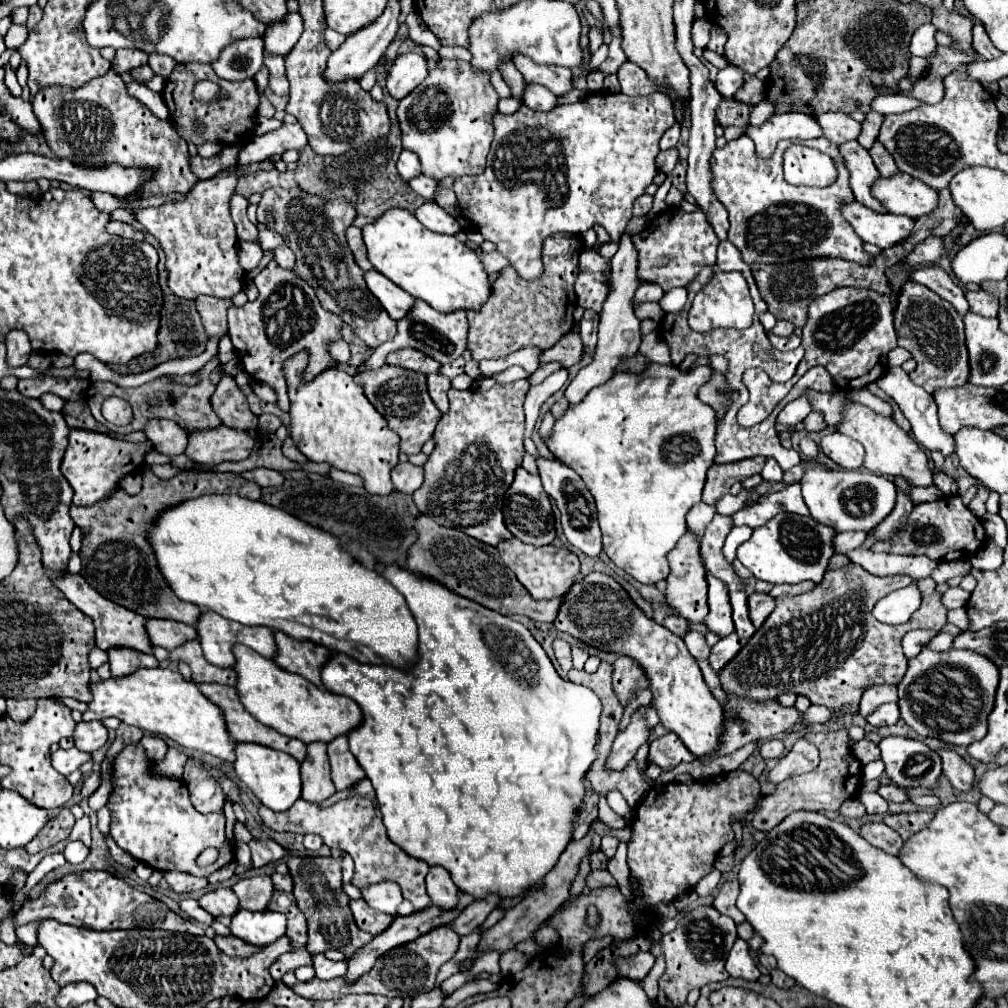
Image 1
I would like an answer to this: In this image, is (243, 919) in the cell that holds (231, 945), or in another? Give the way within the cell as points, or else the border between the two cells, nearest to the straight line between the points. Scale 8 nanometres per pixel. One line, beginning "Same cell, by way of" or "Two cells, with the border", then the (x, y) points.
Two cells, with the border (231, 935), (236, 936), (236, 938), (239, 938), (240, 940), (246, 941), (248, 944), (258, 945), (259, 947), (261, 947)

